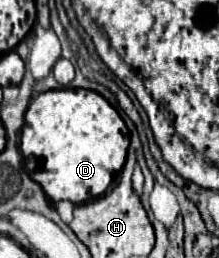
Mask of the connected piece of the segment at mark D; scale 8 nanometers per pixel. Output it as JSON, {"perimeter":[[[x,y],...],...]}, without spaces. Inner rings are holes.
{"perimeter":[[[54,89],[40,93],[32,99],[20,137],[20,151],[24,157],[24,167],[30,177],[42,185],[44,193],[56,203],[68,199],[72,203],[90,203],[104,195],[116,171],[122,169],[128,149],[128,127],[120,113],[100,95],[88,89]]]}

